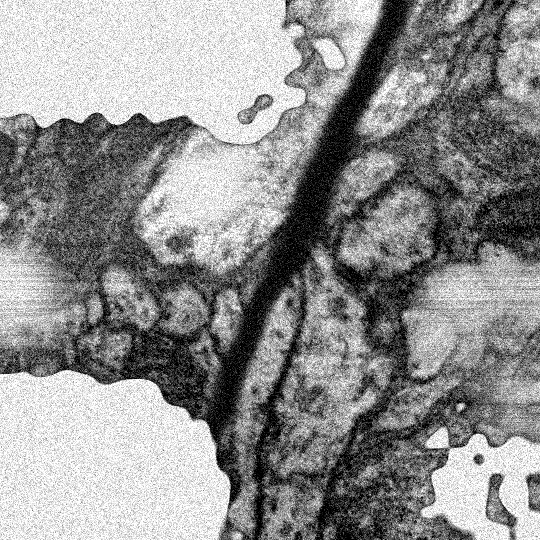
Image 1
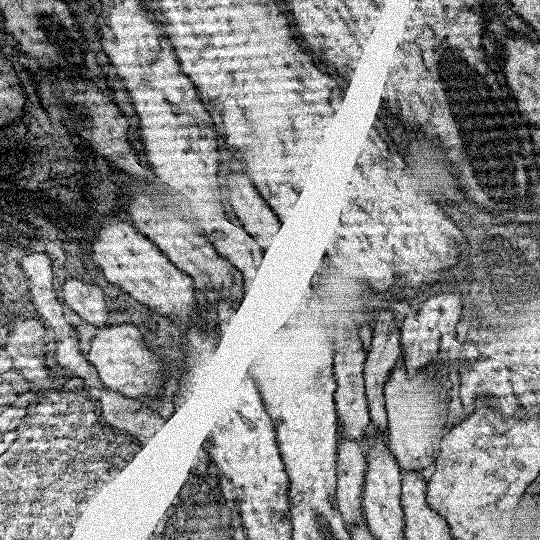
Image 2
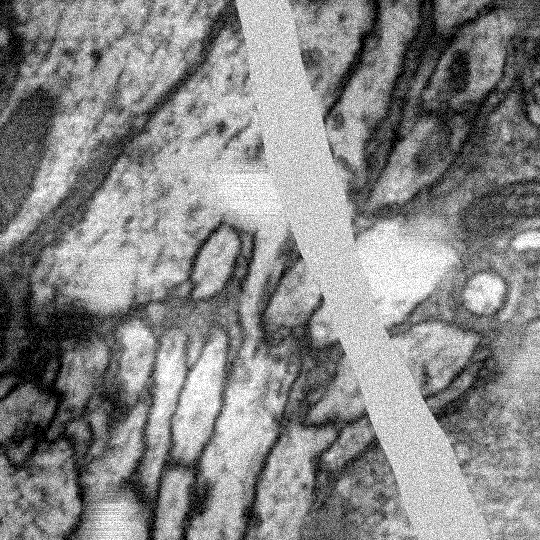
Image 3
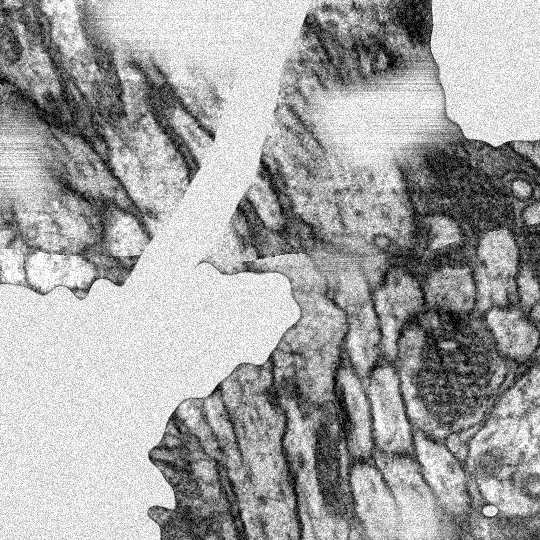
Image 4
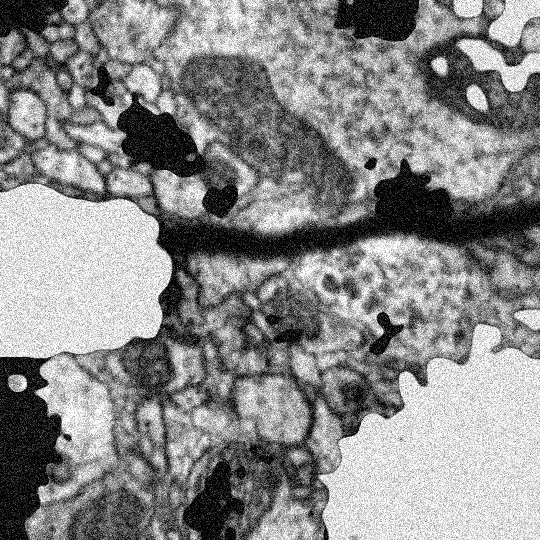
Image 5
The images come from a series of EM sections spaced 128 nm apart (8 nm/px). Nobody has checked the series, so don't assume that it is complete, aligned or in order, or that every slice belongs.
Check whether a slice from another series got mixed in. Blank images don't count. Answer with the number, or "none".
5

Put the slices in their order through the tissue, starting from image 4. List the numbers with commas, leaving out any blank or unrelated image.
4, 1, 2, 3

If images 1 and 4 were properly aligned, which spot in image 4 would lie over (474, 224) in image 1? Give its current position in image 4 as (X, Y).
(0, 223)

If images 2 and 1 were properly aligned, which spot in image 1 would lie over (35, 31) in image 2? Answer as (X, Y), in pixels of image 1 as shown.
(434, 34)

